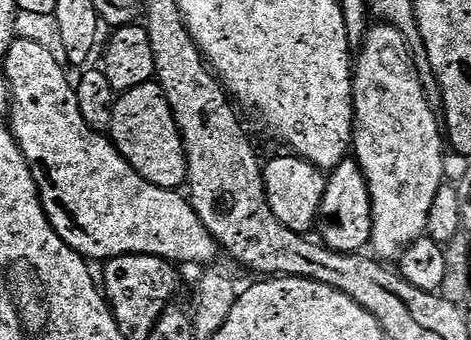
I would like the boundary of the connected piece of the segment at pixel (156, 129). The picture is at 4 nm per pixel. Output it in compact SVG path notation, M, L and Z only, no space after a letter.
M157 82L141 84L115 99L108 135L116 150L152 186L181 189L187 183L186 154L172 108Z

